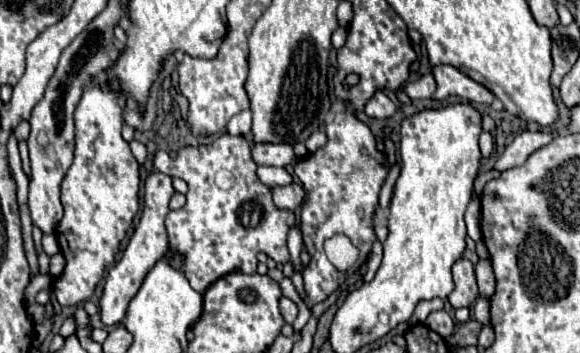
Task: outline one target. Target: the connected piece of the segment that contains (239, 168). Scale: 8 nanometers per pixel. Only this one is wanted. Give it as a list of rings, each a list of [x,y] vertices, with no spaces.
[[[222,134],[212,144],[184,146],[178,156],[172,160],[168,152],[158,152],[154,156],[154,164],[160,172],[168,176],[178,176],[188,184],[188,202],[180,210],[172,210],[166,216],[166,228],[170,238],[170,248],[184,254],[184,270],[196,292],[204,292],[214,280],[234,272],[254,274],[256,272],[256,256],[258,252],[268,254],[278,264],[290,262],[290,254],[286,248],[286,236],[294,226],[294,212],[278,210],[272,202],[272,190],[264,186],[256,176],[256,164],[250,156],[250,144],[242,136]]]

